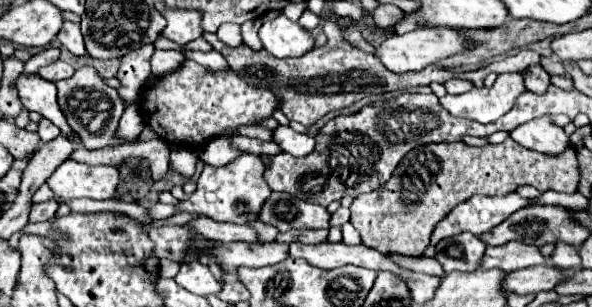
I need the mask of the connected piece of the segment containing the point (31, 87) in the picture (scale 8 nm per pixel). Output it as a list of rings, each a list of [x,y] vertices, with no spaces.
[[[19,76],[17,82],[17,90],[19,90],[19,98],[23,102],[23,106],[31,112],[41,114],[43,118],[51,120],[63,136],[71,138],[73,130],[69,128],[59,104],[57,104],[57,88],[53,82],[43,82],[39,76]]]

